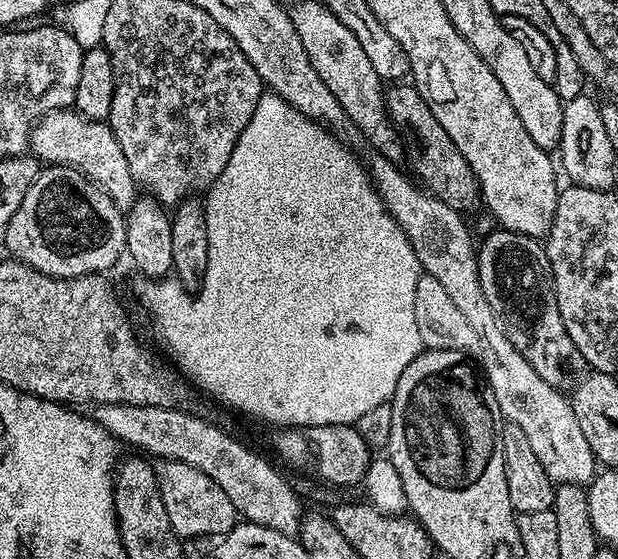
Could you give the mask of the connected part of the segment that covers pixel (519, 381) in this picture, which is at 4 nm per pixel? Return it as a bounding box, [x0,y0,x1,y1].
[369,154,597,486]

